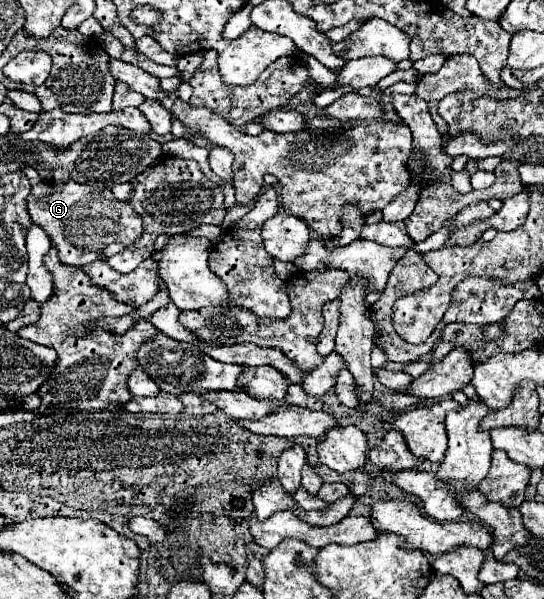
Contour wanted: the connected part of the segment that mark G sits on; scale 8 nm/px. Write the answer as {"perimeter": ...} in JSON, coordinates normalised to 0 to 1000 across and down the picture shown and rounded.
{"perimeter":[[[132,299],[118,309],[103,302],[63,309],[51,326],[51,349],[63,372],[74,376],[88,389],[96,409],[107,412],[110,436],[140,446],[221,422],[228,412],[246,406],[265,382],[261,362],[243,349],[243,342],[210,332],[202,316],[169,316]]]}

